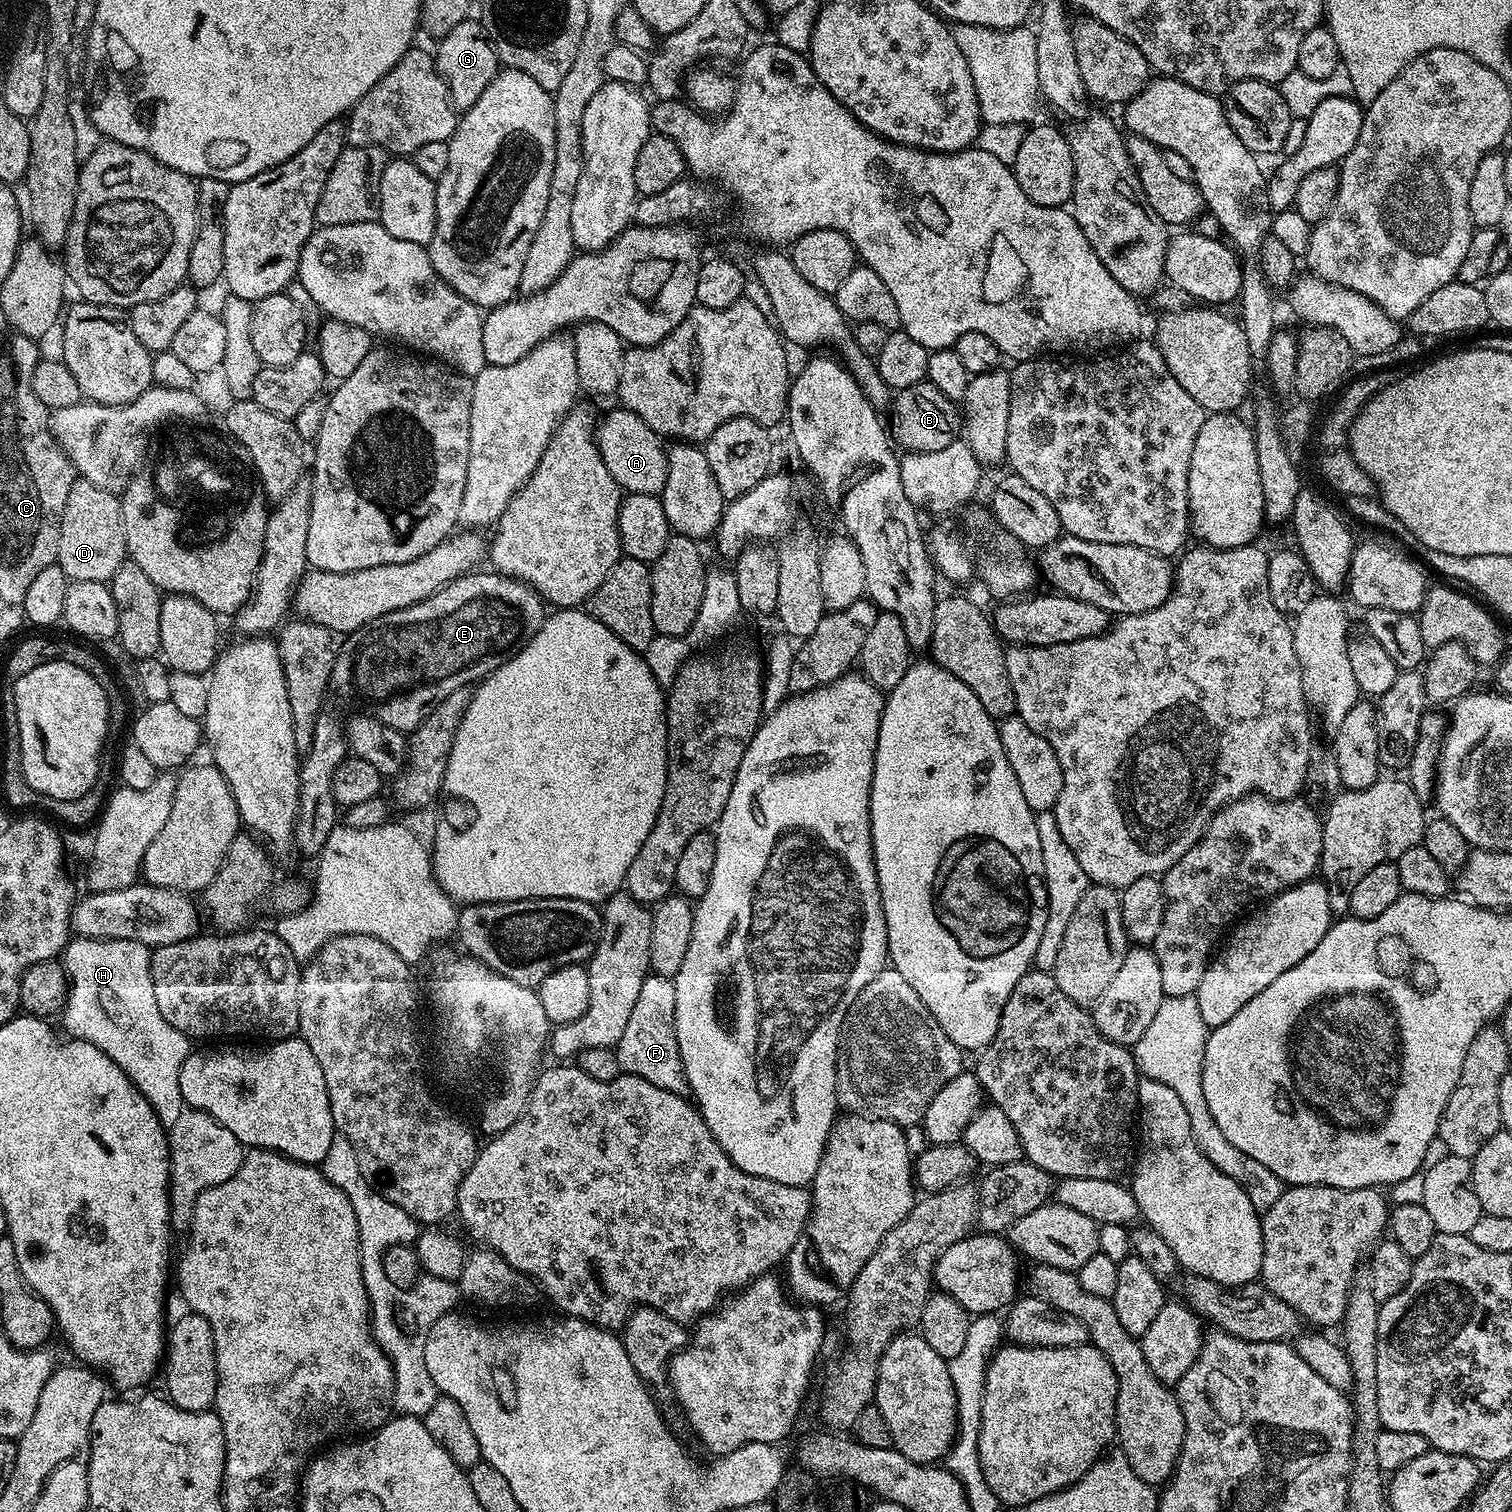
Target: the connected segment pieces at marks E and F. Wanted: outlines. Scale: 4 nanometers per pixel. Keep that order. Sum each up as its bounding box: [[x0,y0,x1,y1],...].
[[331,570,546,734],[614,974,688,1094]]

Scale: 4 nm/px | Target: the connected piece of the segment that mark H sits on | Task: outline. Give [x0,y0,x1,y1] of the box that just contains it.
[62,936,190,1126]

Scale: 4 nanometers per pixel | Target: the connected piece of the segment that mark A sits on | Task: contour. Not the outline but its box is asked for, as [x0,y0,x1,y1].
[594,406,668,496]

